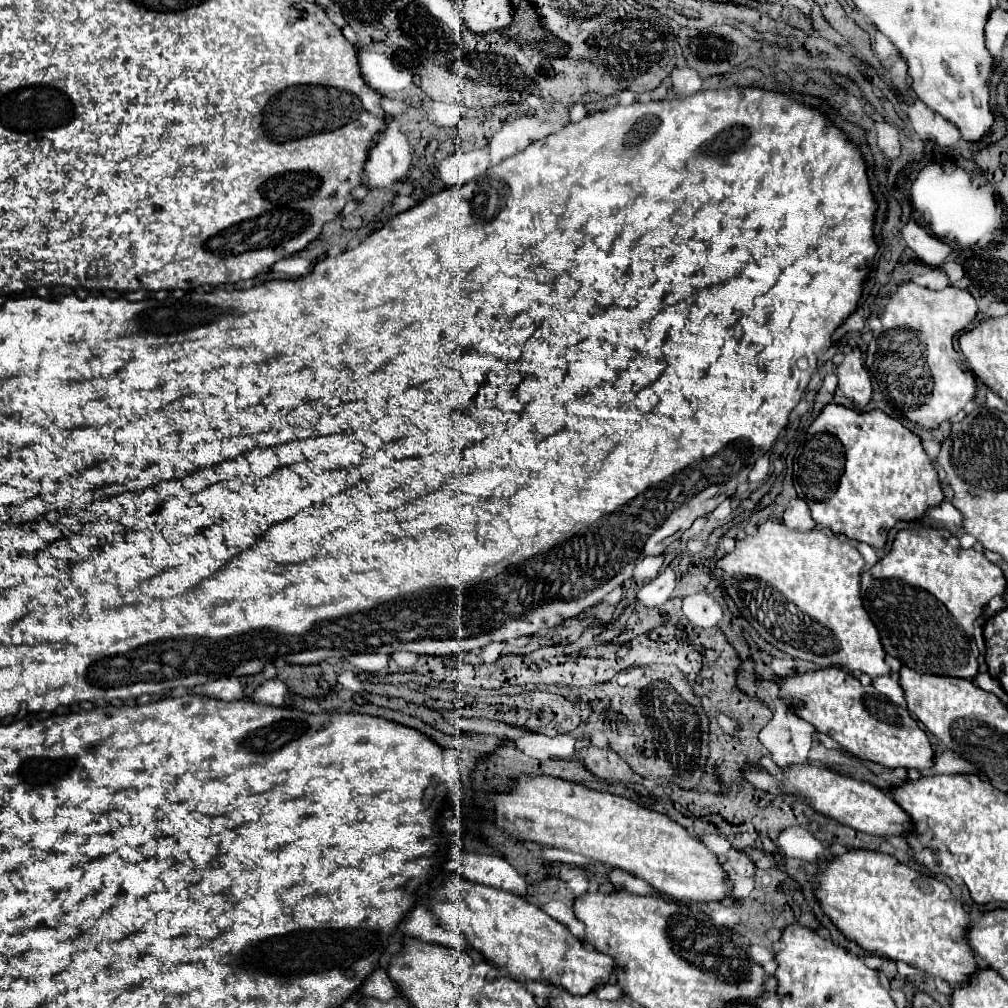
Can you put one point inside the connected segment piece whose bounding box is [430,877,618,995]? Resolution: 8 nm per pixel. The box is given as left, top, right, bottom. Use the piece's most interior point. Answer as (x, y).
(529, 945)

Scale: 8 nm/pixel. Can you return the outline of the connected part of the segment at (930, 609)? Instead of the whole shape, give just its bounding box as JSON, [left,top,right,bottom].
[860,527,1006,679]

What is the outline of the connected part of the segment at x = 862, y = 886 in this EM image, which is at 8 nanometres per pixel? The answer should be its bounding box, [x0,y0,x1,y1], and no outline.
[816,851,978,987]

